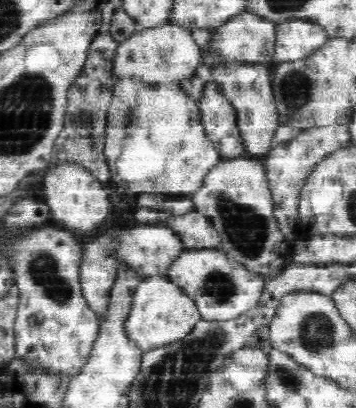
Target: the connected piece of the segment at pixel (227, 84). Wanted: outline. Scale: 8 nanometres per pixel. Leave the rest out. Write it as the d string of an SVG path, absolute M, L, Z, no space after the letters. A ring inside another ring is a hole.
M193 23L189 29L199 47L202 47L205 59L208 59L209 81L215 82L221 93L235 108L237 123L242 142L246 147L246 153L263 158L272 148L275 131L280 124L276 103L274 102L274 92L272 91L269 63L266 61L253 61L253 63L245 61L245 63L242 63L242 61L235 60L234 57L227 57L225 52L218 51L217 46L215 46L217 27L214 27L214 24Z

